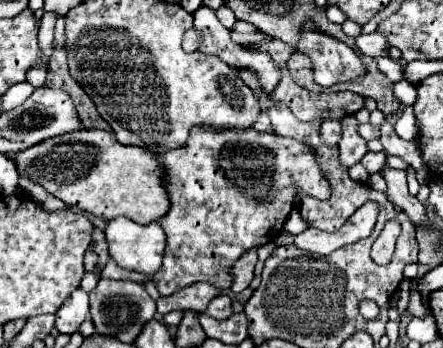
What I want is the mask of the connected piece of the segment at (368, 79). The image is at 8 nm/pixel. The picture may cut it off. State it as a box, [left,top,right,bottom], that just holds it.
[343,54,401,116]

